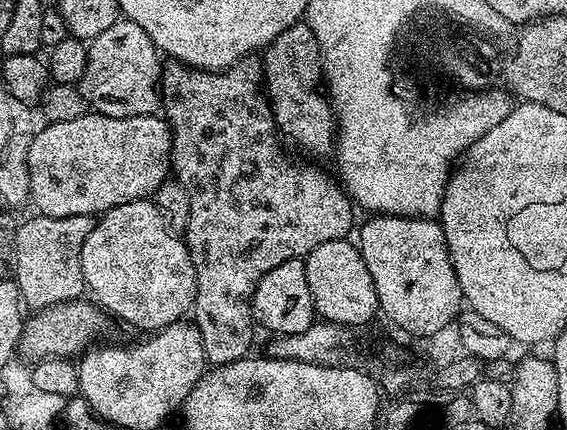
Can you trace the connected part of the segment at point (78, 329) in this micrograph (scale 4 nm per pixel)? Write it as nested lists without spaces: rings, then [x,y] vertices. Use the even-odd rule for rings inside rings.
[[[83,297],[75,298],[69,302],[62,304],[54,304],[45,310],[37,310],[25,321],[24,330],[20,333],[20,343],[18,345],[19,353],[24,353],[31,360],[39,360],[41,358],[71,358],[83,355],[84,351],[97,345],[101,341],[100,338],[108,330],[108,322],[110,318],[107,313],[95,301],[87,300],[84,302]]]

